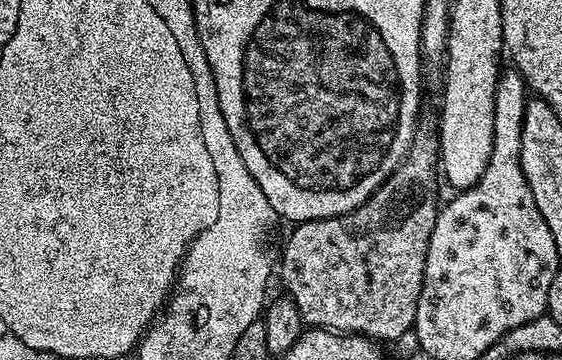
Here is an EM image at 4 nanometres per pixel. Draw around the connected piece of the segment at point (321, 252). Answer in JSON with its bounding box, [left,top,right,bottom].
[281,124,439,343]

